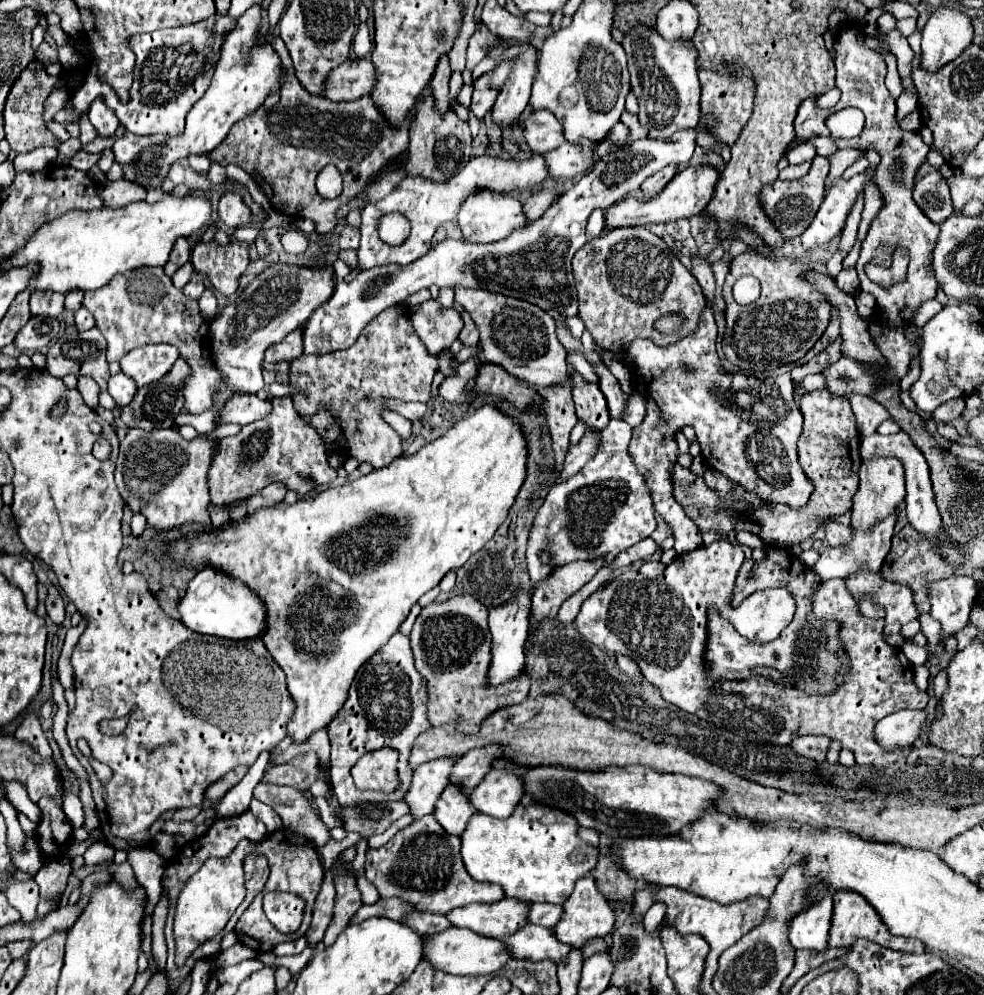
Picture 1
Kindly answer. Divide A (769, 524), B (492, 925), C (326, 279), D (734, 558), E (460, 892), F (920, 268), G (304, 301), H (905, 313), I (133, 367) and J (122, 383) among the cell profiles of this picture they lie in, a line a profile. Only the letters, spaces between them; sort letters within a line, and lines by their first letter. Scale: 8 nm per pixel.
A
B
C G
D
E
F H
I
J

